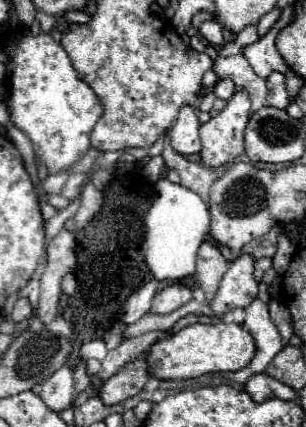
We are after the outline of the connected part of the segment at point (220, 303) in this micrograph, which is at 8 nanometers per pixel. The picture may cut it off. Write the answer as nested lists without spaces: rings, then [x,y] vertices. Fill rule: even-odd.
[[[238,257],[228,271],[224,273],[220,287],[210,301],[210,309],[216,317],[222,317],[224,313],[236,309],[236,307],[248,307],[250,301],[258,295],[258,283],[254,281],[254,259],[252,257]]]

